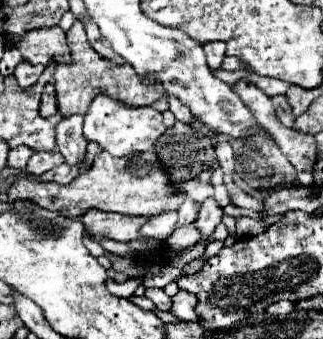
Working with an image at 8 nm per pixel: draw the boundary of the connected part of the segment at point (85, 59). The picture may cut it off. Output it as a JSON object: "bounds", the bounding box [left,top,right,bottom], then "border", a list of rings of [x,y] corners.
{"bounds":[54,20,164,116],"border":[[[76,20],[72,24],[72,28],[66,32],[68,38],[68,48],[72,54],[72,62],[66,64],[56,64],[54,70],[54,86],[56,86],[56,96],[58,96],[58,110],[62,116],[68,114],[84,114],[92,102],[92,98],[100,92],[104,94],[112,94],[112,98],[130,104],[130,106],[150,106],[154,104],[158,98],[164,96],[164,90],[160,86],[160,82],[154,84],[146,84],[128,64],[116,66],[110,60],[102,58],[90,44],[86,38],[86,30],[82,26],[80,20]]]}

